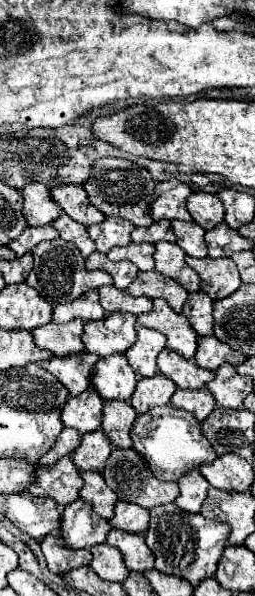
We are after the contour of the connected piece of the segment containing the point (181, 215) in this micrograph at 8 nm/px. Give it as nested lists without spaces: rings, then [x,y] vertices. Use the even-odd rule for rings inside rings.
[[[165,180],[155,186],[155,200],[151,206],[153,220],[183,220],[191,222],[191,214],[185,210],[185,200],[191,194],[191,186],[179,180]]]

